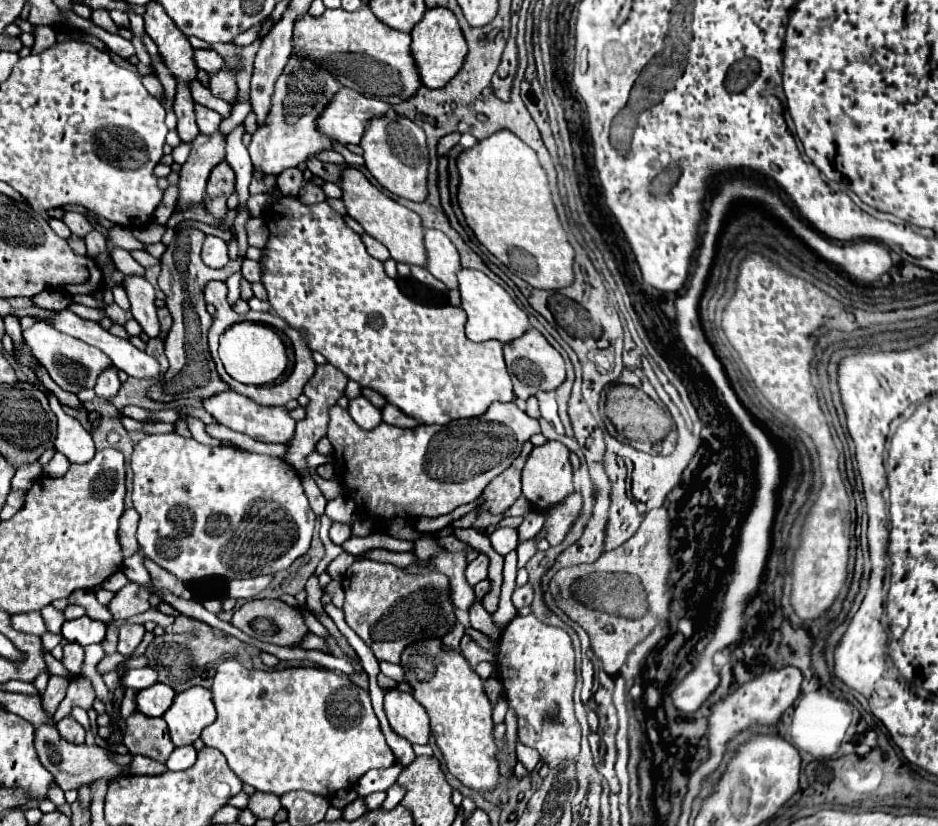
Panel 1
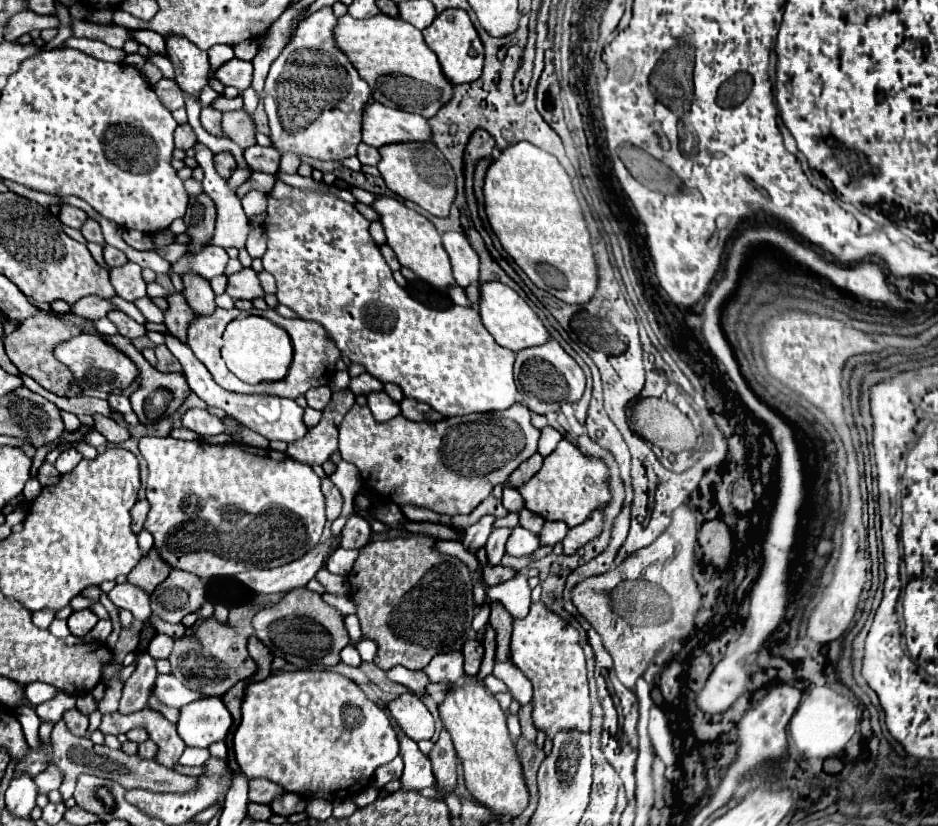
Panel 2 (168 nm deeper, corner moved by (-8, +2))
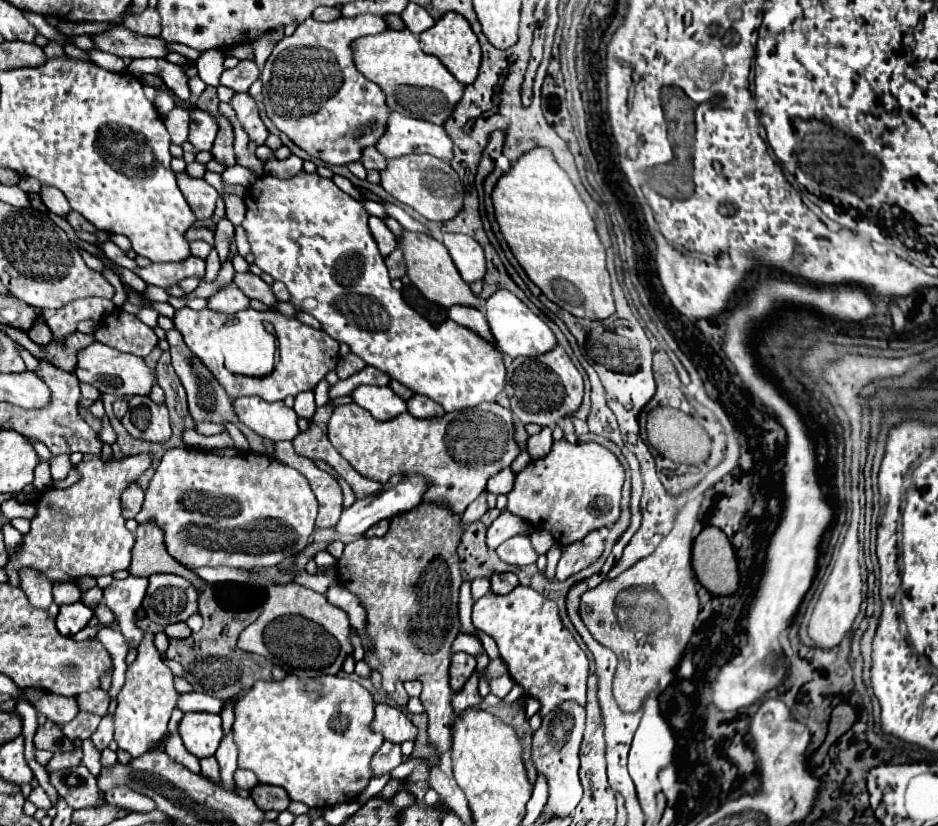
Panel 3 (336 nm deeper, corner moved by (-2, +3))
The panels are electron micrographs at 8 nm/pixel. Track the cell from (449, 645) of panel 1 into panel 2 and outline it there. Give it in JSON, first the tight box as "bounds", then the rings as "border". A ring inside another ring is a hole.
{"bounds":[426,652,464,682],"border":[[[448,652],[448,654],[436,654],[432,662],[428,664],[426,674],[432,682],[448,680],[448,682],[460,682],[464,676],[464,658],[462,652]]]}

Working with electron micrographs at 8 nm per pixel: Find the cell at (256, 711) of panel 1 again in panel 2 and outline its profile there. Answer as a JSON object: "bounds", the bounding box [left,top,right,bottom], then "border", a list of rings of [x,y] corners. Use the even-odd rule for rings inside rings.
{"bounds":[230,670,398,802],"border":[[[290,670],[290,672],[276,672],[276,674],[270,674],[266,680],[262,682],[250,682],[246,688],[244,688],[244,698],[242,698],[242,720],[240,724],[236,726],[236,730],[232,732],[230,736],[230,744],[232,744],[232,750],[234,750],[234,756],[236,756],[236,762],[238,766],[242,768],[242,772],[252,780],[252,778],[266,778],[266,780],[272,780],[280,786],[284,786],[288,792],[296,792],[296,794],[302,794],[304,798],[326,798],[330,802],[334,800],[340,800],[340,798],[348,798],[352,796],[354,792],[366,788],[370,784],[370,778],[374,774],[374,770],[382,764],[388,764],[392,762],[396,756],[398,756],[398,738],[396,738],[396,732],[394,728],[390,726],[390,720],[388,720],[388,714],[378,706],[374,704],[362,690],[356,682],[352,682],[350,678],[342,676],[342,674],[336,674],[332,670]]]}

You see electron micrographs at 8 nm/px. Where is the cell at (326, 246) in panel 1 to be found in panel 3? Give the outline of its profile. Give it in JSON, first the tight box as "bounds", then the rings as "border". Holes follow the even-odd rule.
{"bounds":[242,171,504,411],"border":[[[300,171],[290,179],[264,175],[248,187],[244,203],[248,211],[242,227],[252,247],[256,265],[264,273],[270,273],[276,281],[282,281],[290,291],[290,303],[294,303],[300,311],[314,315],[322,323],[324,331],[332,339],[350,345],[354,355],[364,359],[368,365],[382,369],[414,393],[438,401],[446,411],[494,401],[504,389],[504,355],[496,347],[450,319],[440,327],[432,327],[420,313],[408,307],[396,289],[392,289],[384,257],[380,255],[368,227],[366,209],[362,203],[340,191],[332,179],[306,171]]]}

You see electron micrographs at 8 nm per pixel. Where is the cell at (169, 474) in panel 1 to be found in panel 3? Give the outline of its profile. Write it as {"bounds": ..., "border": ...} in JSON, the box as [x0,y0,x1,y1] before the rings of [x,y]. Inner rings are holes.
{"bounds":[136,449,318,569],"border":[[[168,449],[156,469],[146,501],[136,515],[138,523],[154,521],[166,535],[168,553],[188,567],[228,565],[240,569],[272,567],[282,559],[300,553],[314,531],[318,501],[308,479],[296,469],[254,451],[240,449]]]}

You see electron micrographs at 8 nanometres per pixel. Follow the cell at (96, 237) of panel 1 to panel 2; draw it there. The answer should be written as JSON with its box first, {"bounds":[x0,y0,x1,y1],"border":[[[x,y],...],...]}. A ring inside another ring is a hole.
{"bounds":[80,218,104,244],"border":[[[88,218],[88,220],[86,220],[86,224],[82,226],[82,230],[80,230],[80,232],[84,234],[84,238],[86,238],[88,242],[96,242],[96,244],[104,244],[104,236],[102,236],[102,228],[100,228],[100,224],[98,224],[96,220]]]}

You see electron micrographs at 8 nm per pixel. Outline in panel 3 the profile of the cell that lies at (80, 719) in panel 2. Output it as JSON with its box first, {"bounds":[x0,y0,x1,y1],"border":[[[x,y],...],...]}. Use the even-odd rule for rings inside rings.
{"bounds":[24,689,78,725],"border":[[[24,689],[24,697],[34,705],[38,715],[44,715],[46,719],[54,721],[56,725],[64,725],[72,721],[78,713],[76,699],[62,697],[48,693],[44,689]]]}

